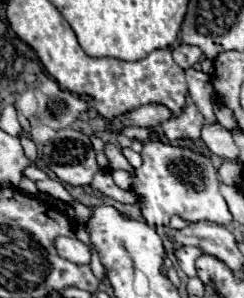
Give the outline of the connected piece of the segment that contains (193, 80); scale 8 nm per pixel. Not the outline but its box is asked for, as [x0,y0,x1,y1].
[185,68,215,122]

